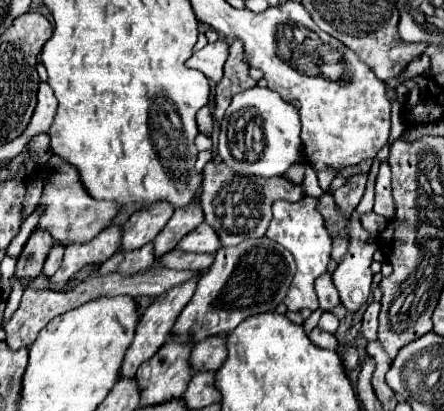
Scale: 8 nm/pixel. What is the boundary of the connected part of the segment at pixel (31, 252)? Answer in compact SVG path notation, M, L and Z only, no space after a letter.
M34 231L18 259L16 279L22 279L24 283L28 283L36 275L40 275L44 259L46 259L46 251L50 247L54 247L54 243L50 243L50 235L42 235L42 231Z

